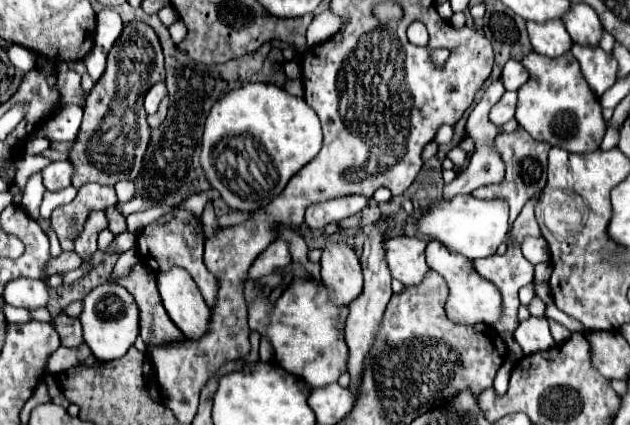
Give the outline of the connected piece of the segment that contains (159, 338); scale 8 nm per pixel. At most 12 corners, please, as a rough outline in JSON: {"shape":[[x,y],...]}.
{"shape":[[142,262],[118,280],[140,308],[148,348],[186,340]]}

